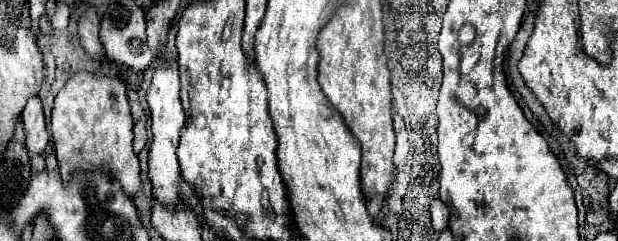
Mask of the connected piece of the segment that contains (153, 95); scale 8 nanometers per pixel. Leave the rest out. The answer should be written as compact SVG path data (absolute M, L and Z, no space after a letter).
M166 58L160 62L154 70L154 78L150 84L150 90L146 94L146 102L150 106L150 118L152 118L152 146L150 146L150 170L148 176L152 180L152 188L156 198L162 204L174 206L180 198L180 166L176 158L176 148L180 140L180 130L184 126L184 110L180 104L180 74L178 74L178 58Z

